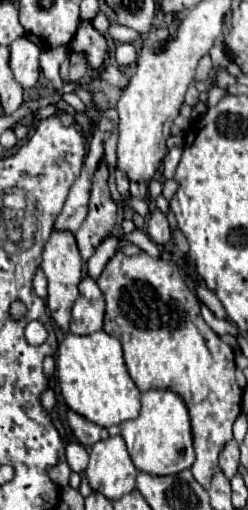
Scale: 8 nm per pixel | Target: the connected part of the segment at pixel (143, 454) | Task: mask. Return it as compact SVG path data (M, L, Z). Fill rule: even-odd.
M173 390L143 392L141 394L141 414L133 420L123 422L119 428L121 428L121 436L127 444L127 450L137 470L143 470L155 476L169 476L185 468L191 468L191 464L195 462L189 412L187 412L185 400L179 394L175 394Z

